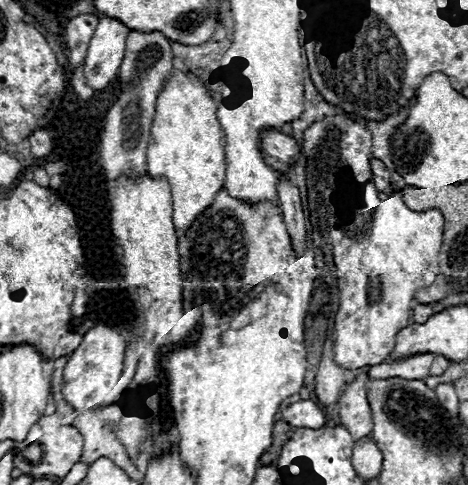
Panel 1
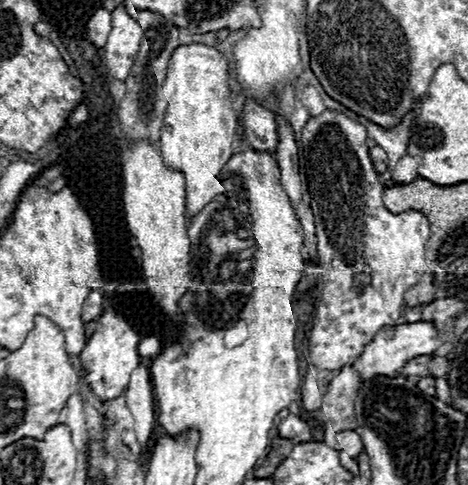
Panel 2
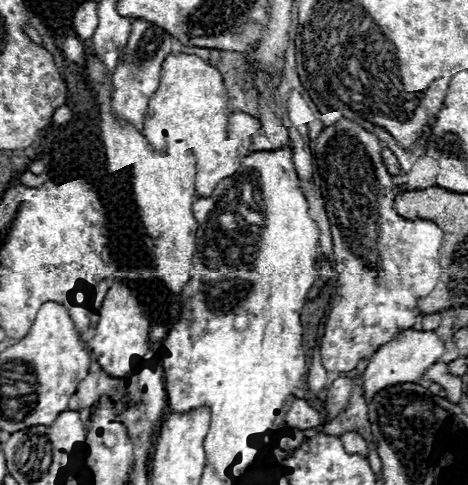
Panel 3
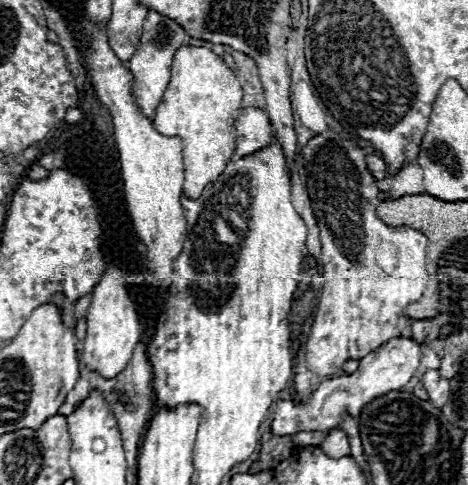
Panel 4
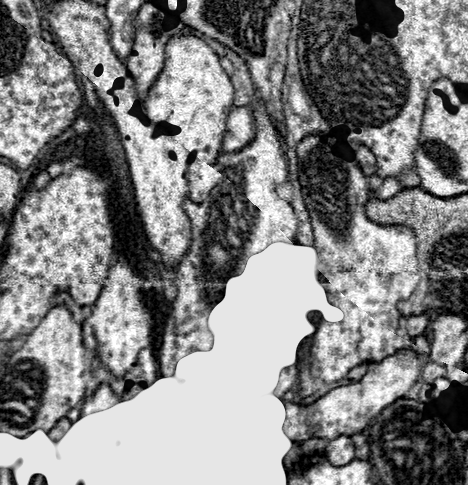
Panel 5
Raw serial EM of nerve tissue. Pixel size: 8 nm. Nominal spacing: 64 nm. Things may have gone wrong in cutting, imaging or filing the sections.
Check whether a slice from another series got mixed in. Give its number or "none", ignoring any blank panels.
none

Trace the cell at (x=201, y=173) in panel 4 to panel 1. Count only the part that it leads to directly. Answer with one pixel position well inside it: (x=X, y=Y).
(x=187, y=147)

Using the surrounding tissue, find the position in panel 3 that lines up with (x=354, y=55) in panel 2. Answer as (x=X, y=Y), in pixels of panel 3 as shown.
(x=345, y=68)

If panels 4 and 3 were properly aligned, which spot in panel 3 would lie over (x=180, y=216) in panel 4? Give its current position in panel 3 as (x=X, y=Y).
(x=192, y=211)

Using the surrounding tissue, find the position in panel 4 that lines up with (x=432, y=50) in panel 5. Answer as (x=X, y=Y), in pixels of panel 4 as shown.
(x=439, y=56)

